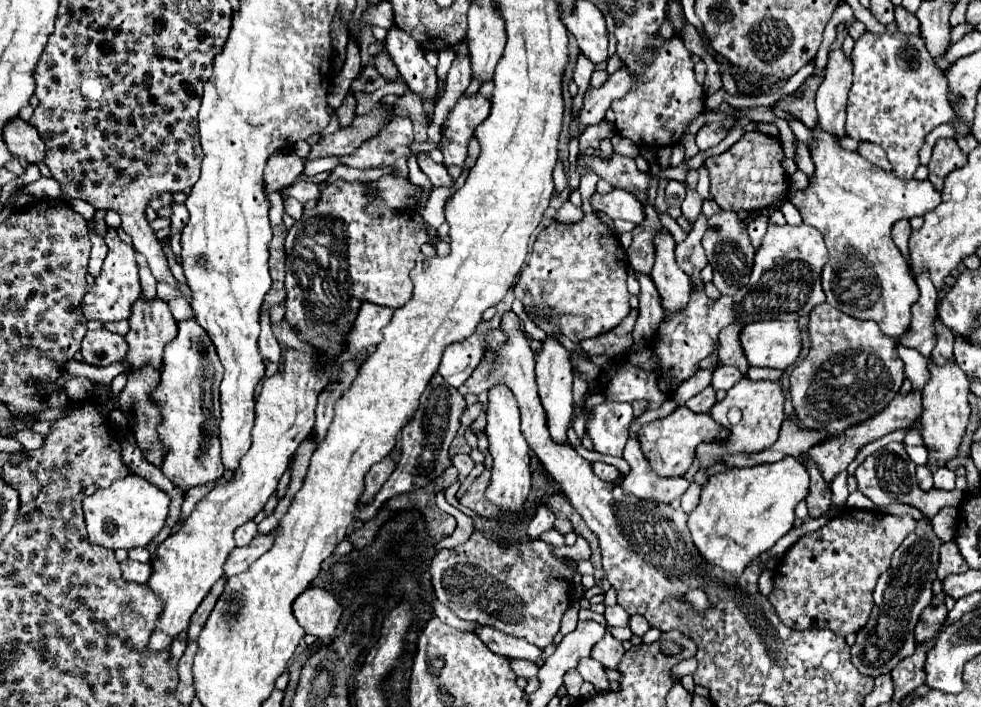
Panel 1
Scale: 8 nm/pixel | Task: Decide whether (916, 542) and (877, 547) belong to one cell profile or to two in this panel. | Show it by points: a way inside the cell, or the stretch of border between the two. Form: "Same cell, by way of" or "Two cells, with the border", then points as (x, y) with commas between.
Two cells, with the border (864, 626), (868, 622), (874, 605), (873, 593), (878, 578), (890, 567), (894, 552), (900, 547), (906, 536), (914, 532), (917, 522)

